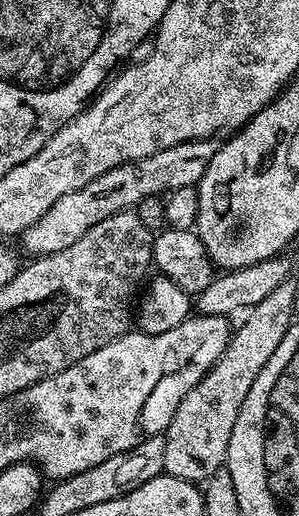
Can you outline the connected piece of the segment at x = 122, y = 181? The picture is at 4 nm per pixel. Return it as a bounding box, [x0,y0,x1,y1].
[18,137,218,256]

